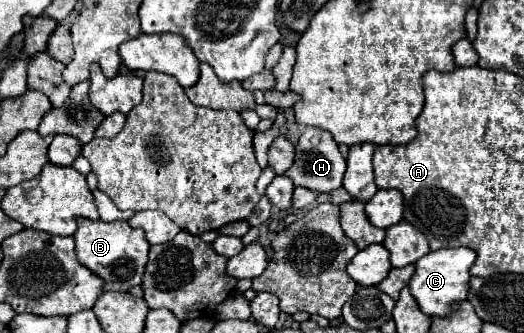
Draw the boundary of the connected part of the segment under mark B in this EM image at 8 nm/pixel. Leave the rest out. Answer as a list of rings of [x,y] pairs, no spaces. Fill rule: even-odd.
[[[77,220],[75,238],[75,254],[79,262],[91,268],[97,276],[105,280],[105,292],[127,292],[131,286],[141,284],[149,242],[141,228],[131,228],[127,222],[103,222],[103,220]]]

